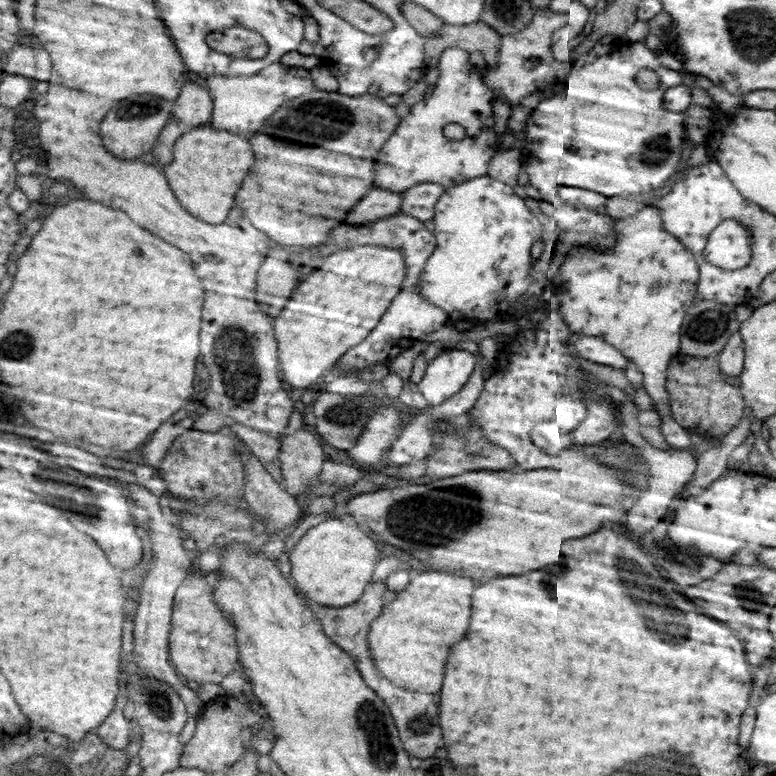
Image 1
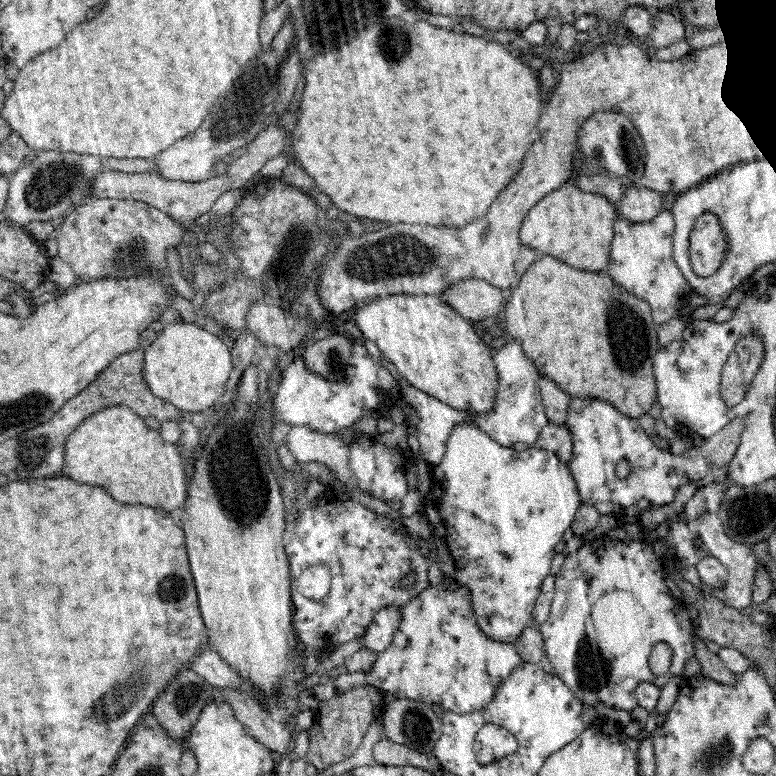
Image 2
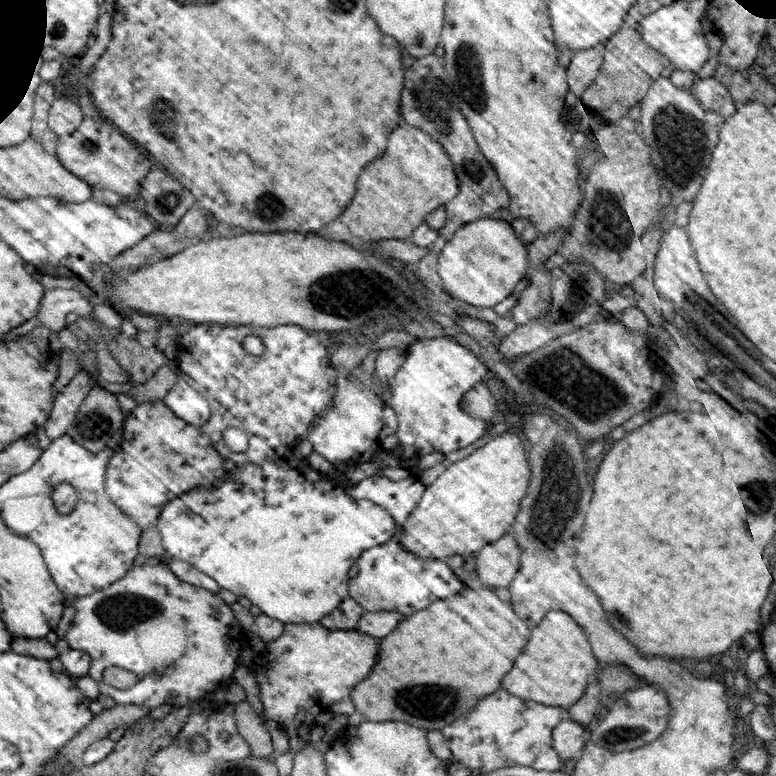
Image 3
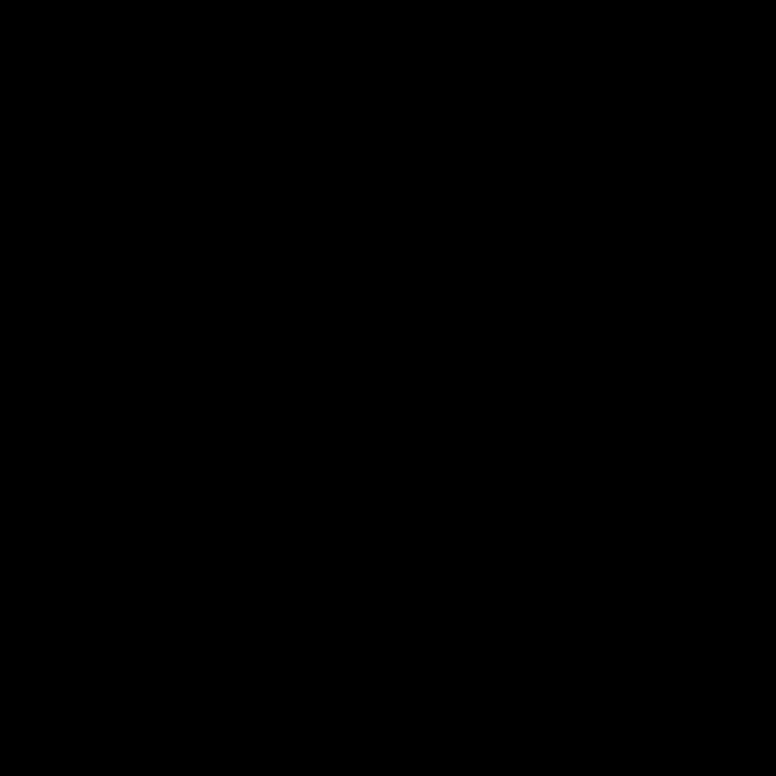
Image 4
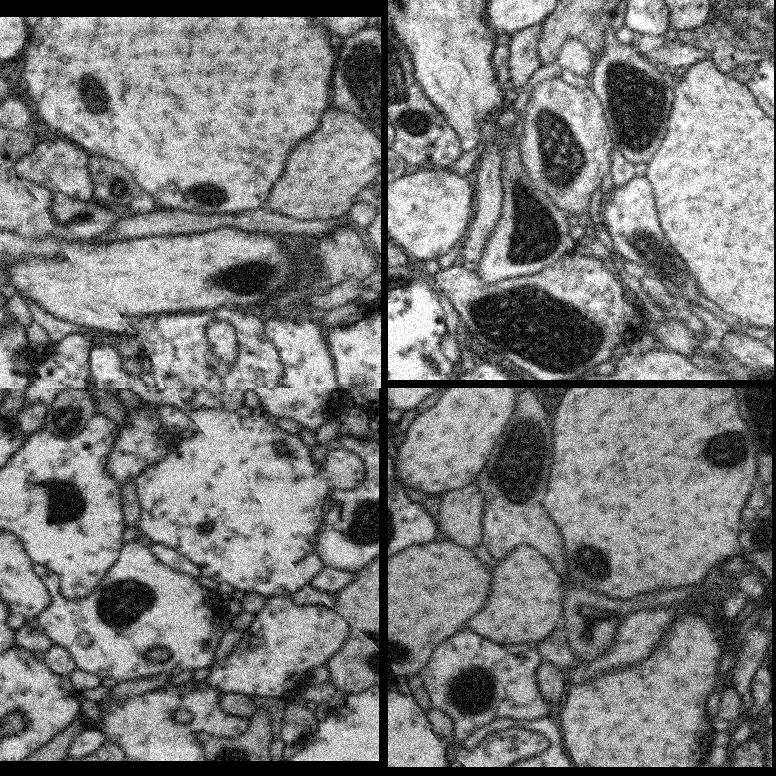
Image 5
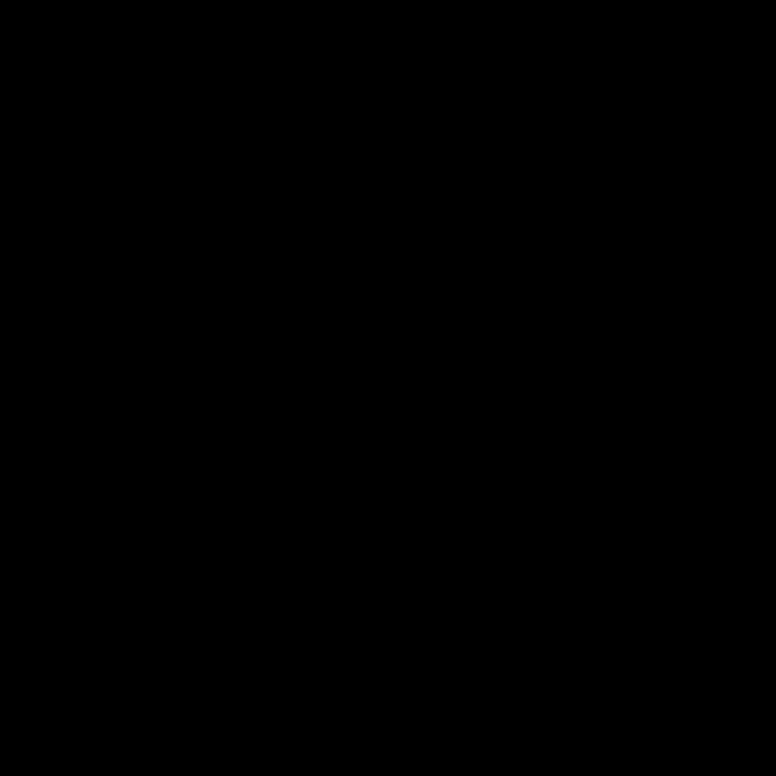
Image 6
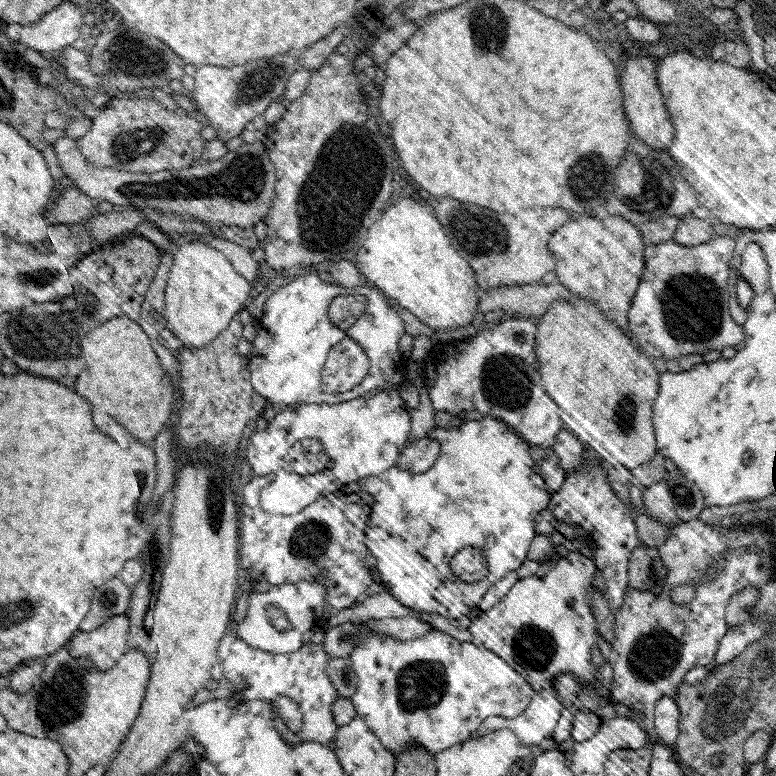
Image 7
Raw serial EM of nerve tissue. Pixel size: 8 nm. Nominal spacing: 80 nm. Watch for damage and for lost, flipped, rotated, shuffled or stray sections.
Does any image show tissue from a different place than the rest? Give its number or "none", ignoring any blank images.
none

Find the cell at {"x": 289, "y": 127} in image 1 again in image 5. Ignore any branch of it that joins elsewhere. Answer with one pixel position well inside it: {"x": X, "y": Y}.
{"x": 403, "y": 610}

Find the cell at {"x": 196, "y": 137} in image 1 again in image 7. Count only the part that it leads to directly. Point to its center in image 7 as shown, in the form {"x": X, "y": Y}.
{"x": 603, "y": 259}

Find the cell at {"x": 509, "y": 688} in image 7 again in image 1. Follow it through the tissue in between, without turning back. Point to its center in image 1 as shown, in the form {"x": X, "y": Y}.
{"x": 689, "y": 210}

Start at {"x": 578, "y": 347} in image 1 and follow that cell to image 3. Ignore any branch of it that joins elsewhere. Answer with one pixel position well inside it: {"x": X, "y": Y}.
{"x": 185, "y": 403}

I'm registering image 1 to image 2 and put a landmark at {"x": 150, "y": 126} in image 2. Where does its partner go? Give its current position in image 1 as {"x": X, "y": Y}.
{"x": 95, "y": 590}

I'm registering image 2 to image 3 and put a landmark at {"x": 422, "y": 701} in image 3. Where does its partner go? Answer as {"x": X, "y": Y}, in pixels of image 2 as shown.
{"x": 630, "y": 354}

